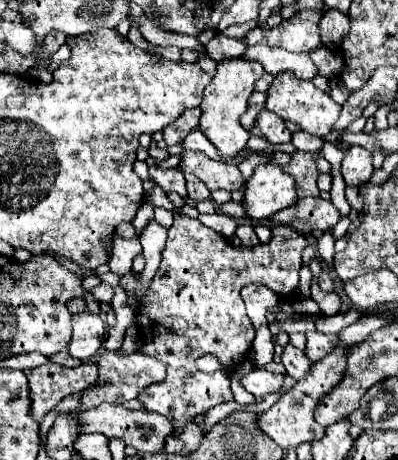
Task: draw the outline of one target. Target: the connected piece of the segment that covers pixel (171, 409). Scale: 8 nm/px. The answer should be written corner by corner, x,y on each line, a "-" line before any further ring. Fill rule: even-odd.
174,217
174,225
168,229
168,241
162,251
162,263
158,273
154,275
150,289
142,289
140,283
136,281
136,273
128,273
122,277
120,287
128,293
134,295
140,301
138,315
146,317
146,325
142,325
142,351
156,357
158,361
168,365
168,377
162,385
150,385
144,389
140,395
140,401
146,405
146,411
156,411
160,415
166,415
174,425
176,433
184,429
184,423
194,419
196,415
206,413
208,409
232,401
232,391
230,391
230,379
228,379
228,369
238,365
244,357
246,351
250,351
252,341
254,341
254,325
250,323
244,301
240,297
240,289
248,283
258,283
266,285
268,289
276,291
278,295
294,295
298,289
298,271
302,267
302,251
306,247
306,237
298,233
296,229
288,225
274,225
272,227
272,239
266,245
254,245
254,247
234,247
226,237
216,233
214,229
202,225
198,219
-
214,353
220,363
224,365
224,371
216,373
202,373
196,367
196,359

